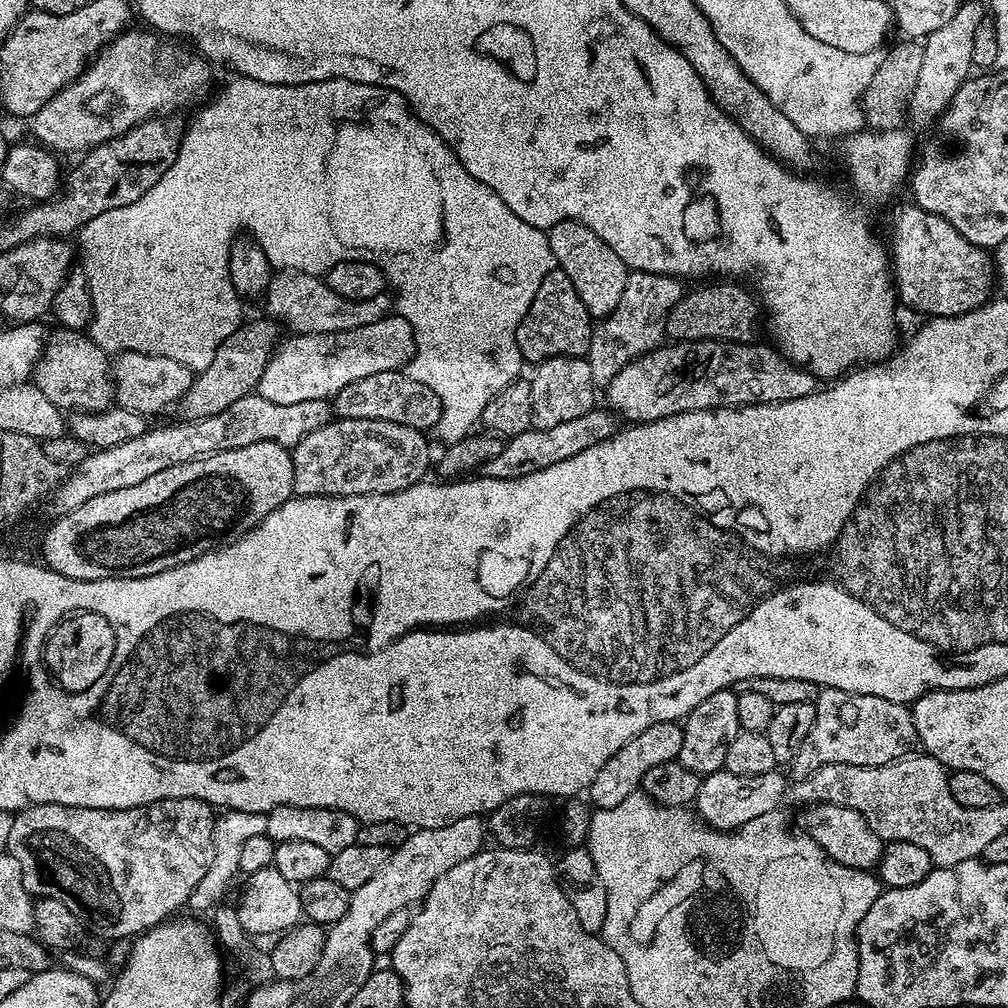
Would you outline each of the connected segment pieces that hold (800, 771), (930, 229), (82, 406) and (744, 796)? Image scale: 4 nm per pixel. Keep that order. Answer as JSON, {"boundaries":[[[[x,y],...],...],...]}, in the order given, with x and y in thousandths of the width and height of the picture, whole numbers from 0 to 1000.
{"boundaries":[[[[819,682],[811,686],[808,697],[808,720],[804,728],[800,728],[800,736],[792,740],[792,748],[788,748],[784,759],[790,774],[805,775],[806,769],[820,758],[875,760],[910,745],[913,733],[900,698]]],[[[908,200],[900,201],[885,218],[885,242],[883,238],[883,261],[892,301],[914,310],[917,315],[949,313],[979,302],[986,290],[985,255],[954,236],[938,216],[916,210]]],[[[53,324],[40,354],[36,357],[36,366],[30,373],[36,382],[54,403],[61,407],[73,409],[100,409],[112,404],[111,371],[108,350],[102,349],[90,335],[90,332],[73,325]]],[[[717,764],[706,766],[703,770],[697,771],[694,775],[694,783],[688,795],[688,805],[703,821],[710,821],[713,825],[727,825],[729,821],[735,821],[740,815],[748,812],[756,812],[756,808],[764,808],[771,805],[775,800],[774,793],[778,790],[778,770],[777,765],[771,764],[760,768],[724,768]]]]}

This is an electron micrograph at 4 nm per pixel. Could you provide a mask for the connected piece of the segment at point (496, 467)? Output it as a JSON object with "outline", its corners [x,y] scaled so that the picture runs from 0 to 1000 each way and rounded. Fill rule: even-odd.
{"outline":[[[588,407],[577,411],[577,415],[569,415],[566,419],[557,419],[555,423],[545,425],[524,425],[518,431],[507,434],[494,450],[481,457],[474,465],[475,471],[486,474],[518,474],[522,470],[530,470],[530,466],[542,466],[542,462],[550,462],[550,458],[562,458],[569,450],[583,446],[593,438],[605,435],[613,428],[613,417],[606,408]]]}

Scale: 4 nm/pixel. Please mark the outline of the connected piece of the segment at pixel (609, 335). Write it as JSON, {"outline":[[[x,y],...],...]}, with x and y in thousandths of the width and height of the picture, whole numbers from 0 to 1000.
{"outline":[[[624,269],[621,288],[613,296],[613,304],[603,313],[598,314],[587,326],[587,338],[583,344],[582,358],[585,371],[589,371],[592,383],[601,383],[625,359],[637,351],[648,349],[660,340],[663,327],[663,313],[671,301],[679,295],[681,283],[678,277],[649,272],[648,270]]]}

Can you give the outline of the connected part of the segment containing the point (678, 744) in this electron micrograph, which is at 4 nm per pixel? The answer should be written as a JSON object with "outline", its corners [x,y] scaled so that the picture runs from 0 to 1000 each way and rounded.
{"outline":[[[672,715],[649,716],[645,724],[637,724],[633,732],[625,732],[593,768],[589,768],[589,776],[585,776],[581,790],[588,803],[604,802],[605,800],[614,800],[616,796],[621,796],[625,788],[636,785],[642,766],[648,760],[657,760],[657,756],[665,756],[674,751],[677,744],[678,721]]]}

